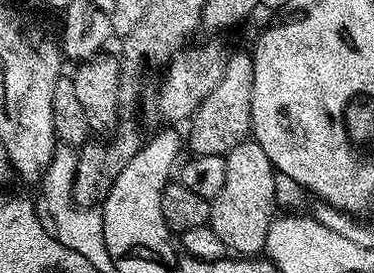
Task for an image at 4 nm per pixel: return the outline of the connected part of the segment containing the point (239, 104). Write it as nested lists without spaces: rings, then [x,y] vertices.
[[[249,52],[230,55],[226,60],[218,85],[202,101],[194,112],[186,145],[195,156],[220,154],[225,156],[234,146],[249,138],[251,134],[252,83],[255,79],[254,58]]]

